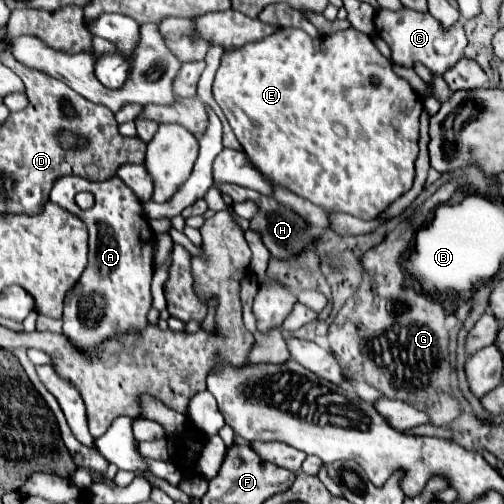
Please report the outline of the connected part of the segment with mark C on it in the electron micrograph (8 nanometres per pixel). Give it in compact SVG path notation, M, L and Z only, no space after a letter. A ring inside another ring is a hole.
M380 8L374 18L378 36L390 46L392 50L392 62L398 66L412 68L416 62L422 62L432 74L444 74L448 68L452 68L466 48L466 34L460 22L452 24L450 28L444 28L436 18L432 18L428 12L416 12L402 8L398 12L390 12Z

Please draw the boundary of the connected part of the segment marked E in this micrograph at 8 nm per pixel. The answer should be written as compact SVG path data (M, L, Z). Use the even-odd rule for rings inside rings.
M282 28L276 34L272 34L270 38L264 38L260 42L252 42L252 44L246 44L242 48L236 48L236 50L224 50L222 60L220 60L220 68L218 68L214 84L212 84L212 92L214 92L214 100L222 108L228 124L232 126L238 142L242 144L244 152L254 162L254 166L262 174L270 176L272 182L276 182L276 184L292 190L294 194L326 208L328 212L346 212L346 214L352 214L352 216L362 218L362 220L372 220L372 218L380 216L396 198L400 198L404 192L408 192L412 188L414 162L416 162L416 156L418 156L422 100L404 78L400 78L392 72L392 64L376 50L370 36L366 36L366 34L362 34L354 28L336 32L328 38L326 36L310 38L302 30ZM372 76L380 78L378 86L372 86L372 82L370 82Z

